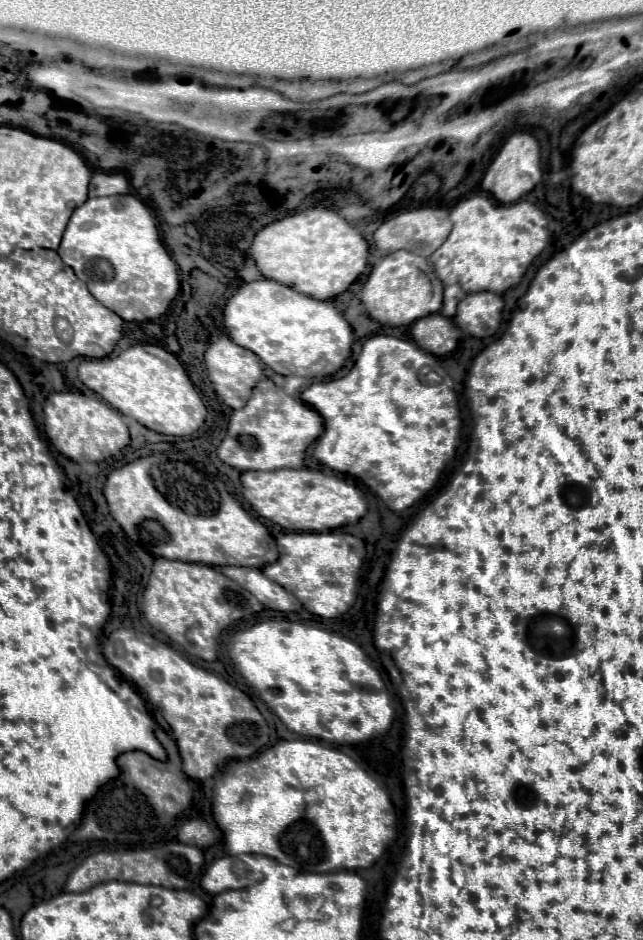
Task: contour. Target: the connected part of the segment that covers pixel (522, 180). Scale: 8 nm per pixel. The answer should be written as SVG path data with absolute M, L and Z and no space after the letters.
M517 131L505 141L503 149L495 157L495 161L489 165L489 169L481 181L481 187L501 203L515 203L517 199L527 195L539 181L541 181L539 143L533 135Z

